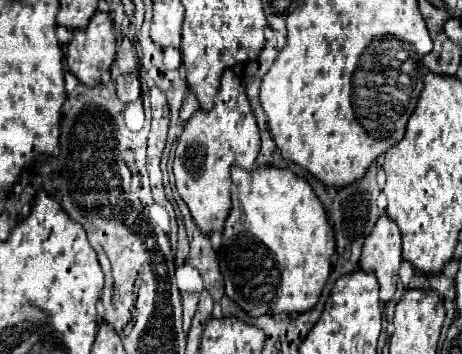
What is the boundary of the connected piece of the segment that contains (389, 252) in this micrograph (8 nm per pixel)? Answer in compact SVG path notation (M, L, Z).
M382 215L368 235L362 247L360 269L366 273L374 273L380 283L380 303L386 305L392 301L398 281L398 269L402 263L402 241L400 231L394 221Z

